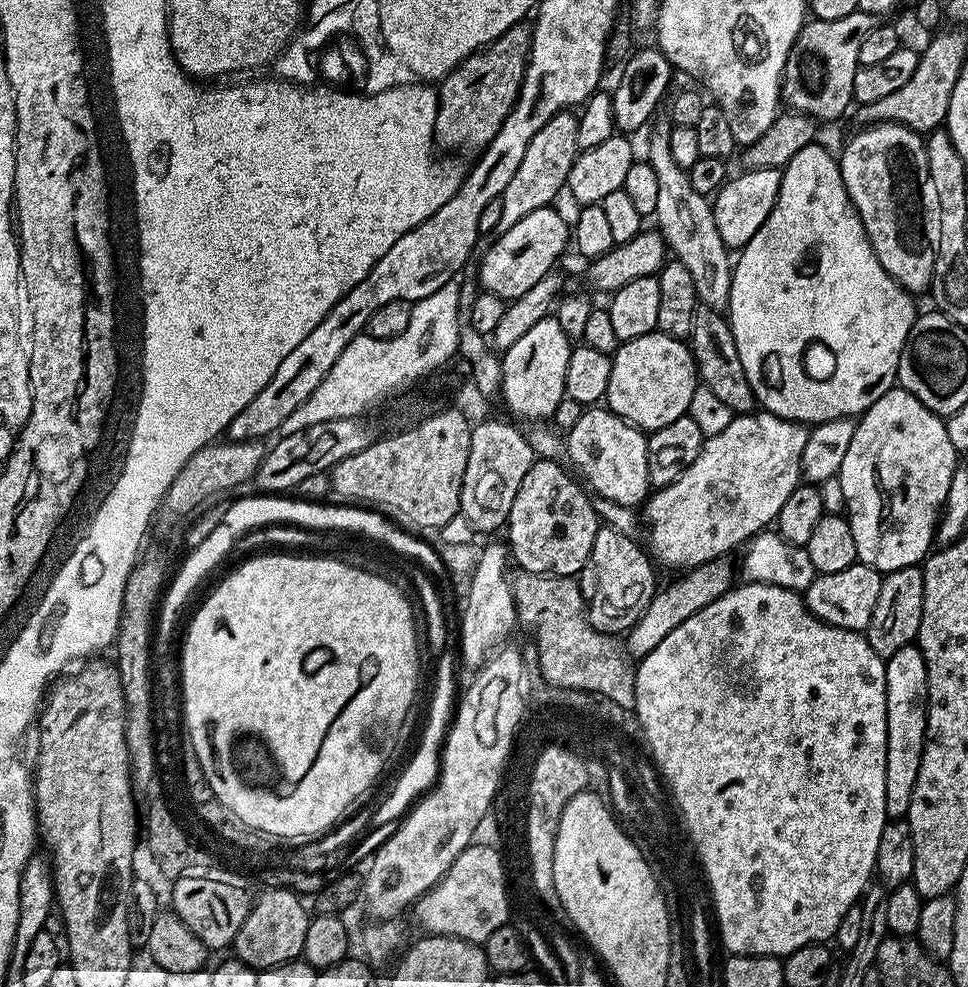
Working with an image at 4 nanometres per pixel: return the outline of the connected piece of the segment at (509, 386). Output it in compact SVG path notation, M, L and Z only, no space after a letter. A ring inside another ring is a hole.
M554 318L534 322L514 346L506 349L502 356L504 369L500 379L500 396L504 404L516 416L528 422L544 422L555 417L558 402L566 398L566 362L570 362L573 345L568 336L558 326Z

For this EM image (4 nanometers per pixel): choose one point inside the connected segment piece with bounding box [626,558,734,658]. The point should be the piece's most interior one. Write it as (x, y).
(671, 605)

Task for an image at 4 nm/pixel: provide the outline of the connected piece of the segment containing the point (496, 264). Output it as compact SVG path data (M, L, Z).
M549 206L547 208L539 208L538 210L534 210L534 214L526 214L526 218L522 218L522 222L514 222L514 226L510 226L510 230L506 230L505 232L499 233L495 237L497 239L491 245L490 243L484 249L484 255L479 257L478 264L480 264L480 285L479 287L483 289L485 292L489 292L490 294L494 294L498 298L502 298L505 302L511 302L513 300L517 300L518 298L522 298L522 294L526 294L526 290L530 290L530 286L535 286L538 282L542 282L542 278L550 271L553 271L557 267L556 259L559 258L560 255L564 252L564 247L569 247L570 244L570 224L563 220L562 217L559 216L558 213L555 212L555 207Z

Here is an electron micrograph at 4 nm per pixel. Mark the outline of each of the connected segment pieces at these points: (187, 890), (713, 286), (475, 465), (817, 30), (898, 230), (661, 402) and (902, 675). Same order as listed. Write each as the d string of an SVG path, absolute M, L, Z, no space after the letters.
M189 874L175 877L171 911L195 934L209 950L224 948L235 941L242 922L246 922L252 900L236 884L215 880L212 874Z
M667 123L660 124L656 133L648 140L648 156L646 162L658 174L658 206L654 213L655 227L671 255L690 270L690 278L694 278L694 290L697 301L705 308L724 310L728 307L730 286L732 285L733 261L730 250L722 242L722 234L718 234L718 226L714 226L712 200L698 194L690 186L687 171L674 162L674 154L670 154L670 128Z
M484 420L473 427L470 438L470 458L466 462L466 474L462 478L460 491L459 515L464 516L472 524L477 533L496 532L505 527L510 514L510 506L514 506L514 494L518 494L518 486L522 486L522 478L526 478L526 470L534 462L534 453L527 435L519 432L512 424L503 424L500 420Z
M857 10L837 20L809 19L800 28L798 38L786 58L780 79L781 99L793 111L806 113L812 119L834 120L852 104L854 74L860 67L858 46L862 38L877 26L877 17Z
M887 122L870 124L861 127L861 129L861 132L854 133L853 136L845 142L844 153L839 153L838 156L842 182L846 186L846 194L850 198L853 206L858 210L858 214L862 218L862 226L870 238L870 246L874 250L874 254L878 254L878 262L882 262L886 274L893 276L907 292L913 294L919 294L919 292L927 293L932 286L934 262L936 261L936 247L938 246L938 233L942 231L942 221L938 218L938 193L934 190L934 182L930 182L930 170L928 169L926 150L924 149L925 137L919 132L911 132L906 126L902 126L901 124L889 124Z
M659 330L647 332L645 336L623 341L612 356L606 407L635 428L651 434L662 426L670 426L674 418L686 415L697 387L691 347Z
M915 643L902 646L898 654L887 657L886 670L886 814L889 818L908 815L910 794L918 782L918 766L922 762L926 718L928 717L928 679L926 662Z

